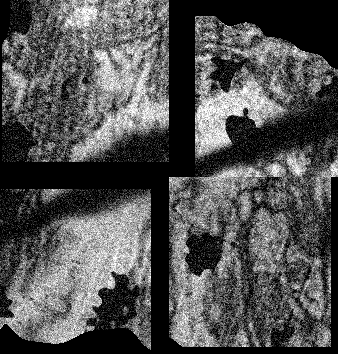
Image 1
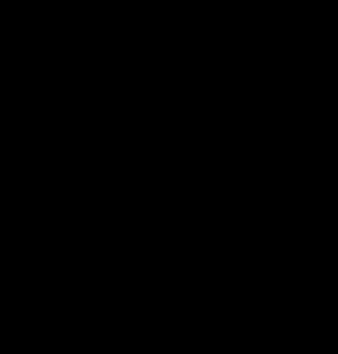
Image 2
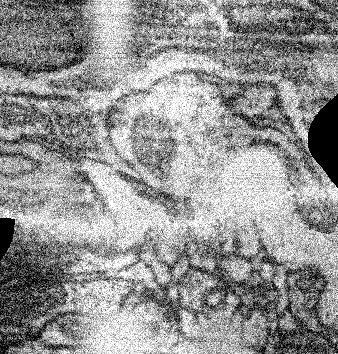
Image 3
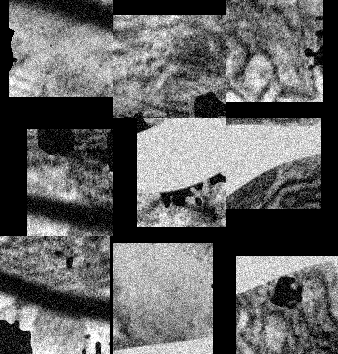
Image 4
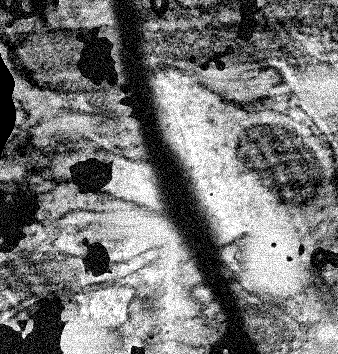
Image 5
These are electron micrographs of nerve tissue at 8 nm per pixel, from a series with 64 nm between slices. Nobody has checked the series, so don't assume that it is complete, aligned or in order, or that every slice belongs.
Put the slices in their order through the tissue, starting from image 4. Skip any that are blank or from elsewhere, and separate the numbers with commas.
4, 3, 5, 1

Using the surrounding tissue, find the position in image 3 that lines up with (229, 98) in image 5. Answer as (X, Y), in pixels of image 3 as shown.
(245, 106)

